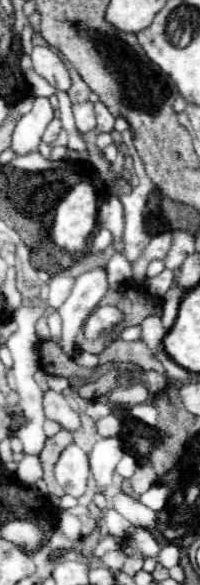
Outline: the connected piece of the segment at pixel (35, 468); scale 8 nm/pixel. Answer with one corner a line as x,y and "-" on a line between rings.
25,455
21,461
19,461
19,467
17,467
17,477
19,481
23,481
25,485
29,483
35,483
37,479
41,479
41,463
37,457
33,455

